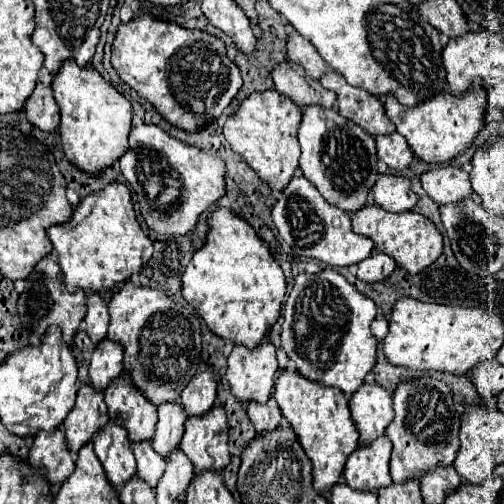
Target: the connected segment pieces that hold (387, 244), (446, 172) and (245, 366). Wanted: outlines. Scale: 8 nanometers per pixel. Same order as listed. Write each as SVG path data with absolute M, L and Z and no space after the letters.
M376 203L374 205L364 205L362 209L358 209L352 215L352 229L354 229L354 233L370 237L380 253L386 253L386 255L394 257L396 263L400 267L404 267L408 273L420 273L422 269L432 265L442 253L442 235L440 235L440 231L436 229L436 225L428 217L424 217L416 211L390 213L390 211L382 209Z
M440 165L436 169L426 171L420 181L424 191L438 203L446 205L452 201L462 201L472 193L470 181L466 181L468 173L460 167Z
M262 339L254 349L236 345L228 357L230 389L240 401L266 403L276 373L276 347L268 339Z

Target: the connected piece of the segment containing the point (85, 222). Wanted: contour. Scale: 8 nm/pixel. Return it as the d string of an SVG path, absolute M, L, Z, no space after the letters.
M112 181L104 189L82 197L74 207L70 221L48 227L48 237L70 291L102 291L118 287L132 273L140 273L152 257L152 241L136 221L128 185L120 181Z

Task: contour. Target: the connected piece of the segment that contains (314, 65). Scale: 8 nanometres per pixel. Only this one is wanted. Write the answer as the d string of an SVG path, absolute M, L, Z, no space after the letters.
M296 31L288 35L288 59L290 61L294 59L300 65L304 65L304 69L308 69L308 75L314 79L318 79L328 71L328 65L320 59L318 49Z

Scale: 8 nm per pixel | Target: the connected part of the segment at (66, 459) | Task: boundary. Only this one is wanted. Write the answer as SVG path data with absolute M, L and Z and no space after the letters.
M62 427L54 431L38 431L28 459L30 465L46 469L46 479L50 481L54 491L58 489L58 485L62 485L64 477L68 477L68 473L74 469L74 459L68 449Z

